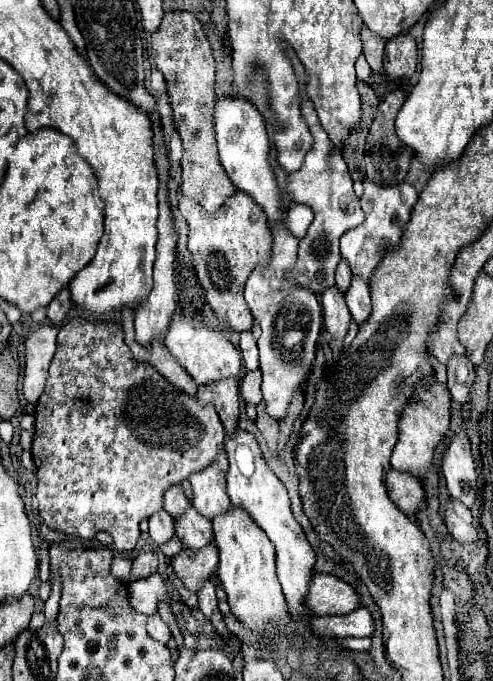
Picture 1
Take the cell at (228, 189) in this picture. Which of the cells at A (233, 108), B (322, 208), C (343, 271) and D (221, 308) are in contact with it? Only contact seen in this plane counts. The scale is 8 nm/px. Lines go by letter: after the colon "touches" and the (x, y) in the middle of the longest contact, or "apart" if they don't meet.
A: touches (216, 147)
B: apart
C: apart
D: touches (206, 209)

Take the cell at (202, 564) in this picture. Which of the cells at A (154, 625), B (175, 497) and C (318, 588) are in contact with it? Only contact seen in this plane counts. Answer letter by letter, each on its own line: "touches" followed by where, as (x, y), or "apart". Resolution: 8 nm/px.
A: apart
B: apart
C: apart

